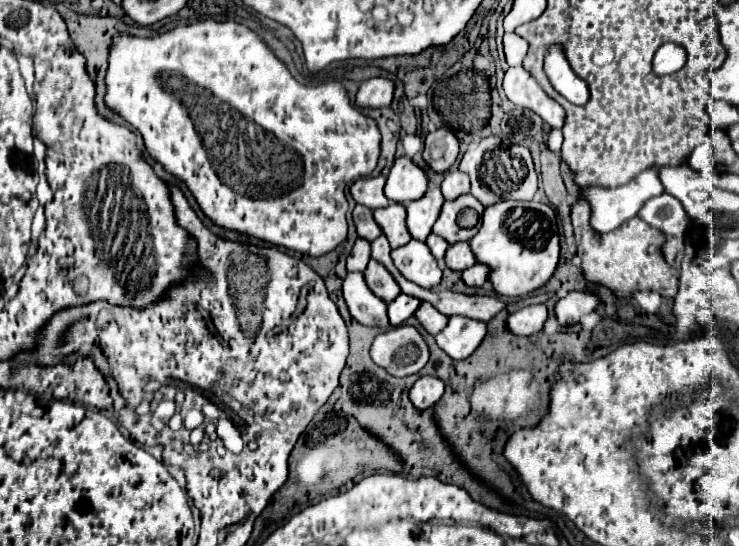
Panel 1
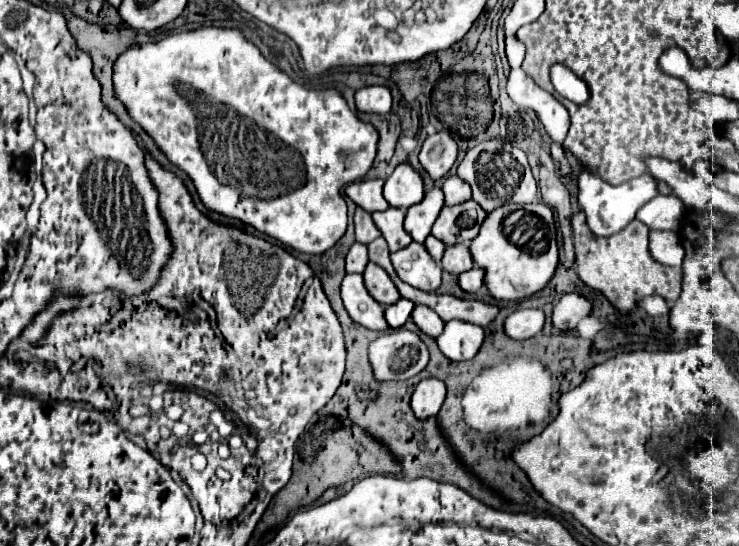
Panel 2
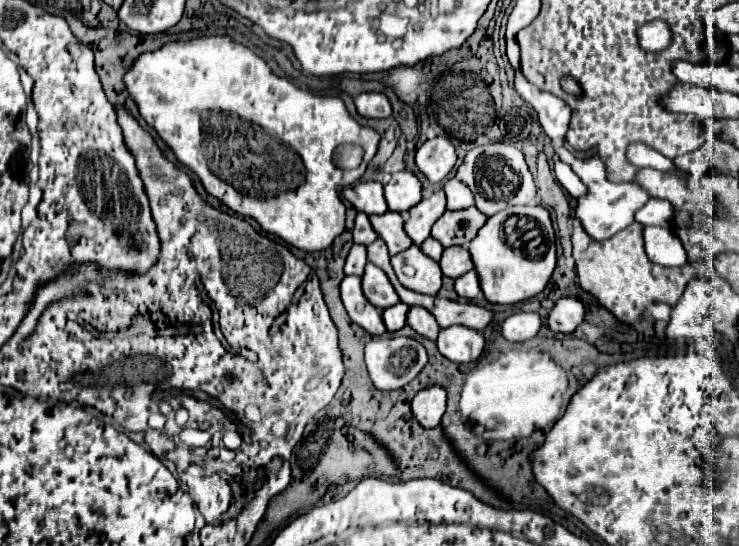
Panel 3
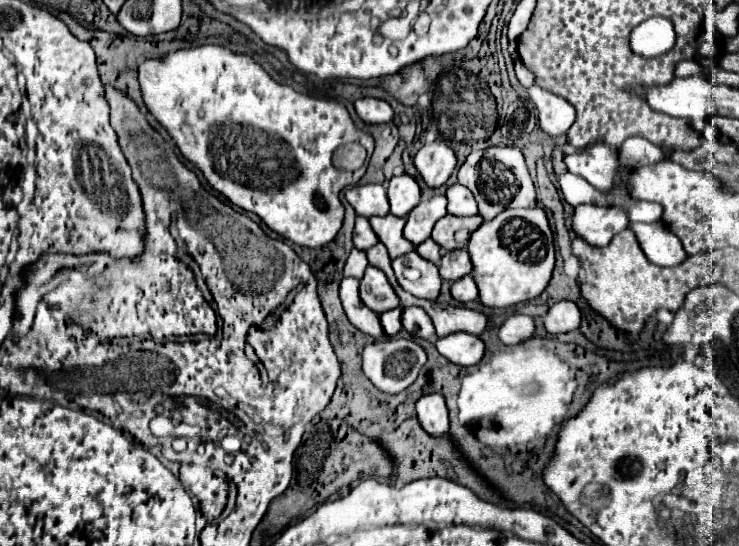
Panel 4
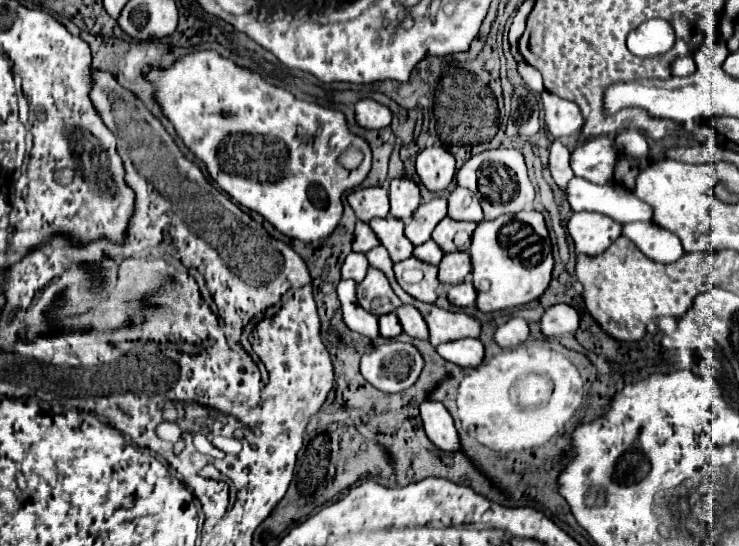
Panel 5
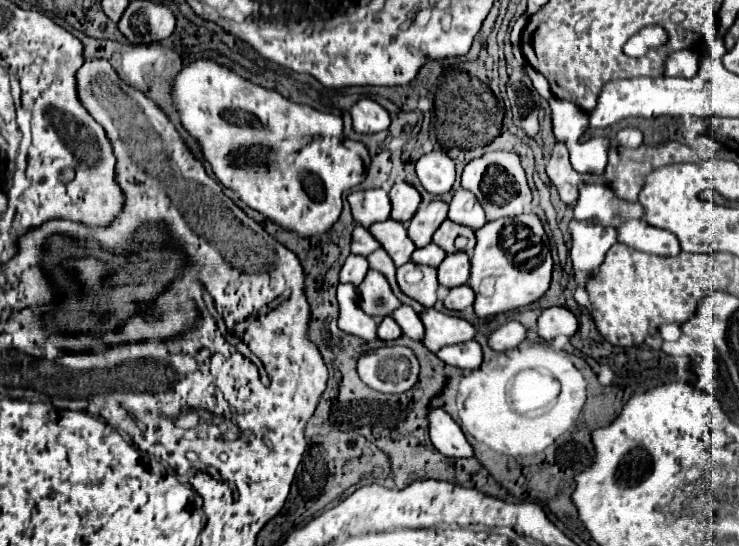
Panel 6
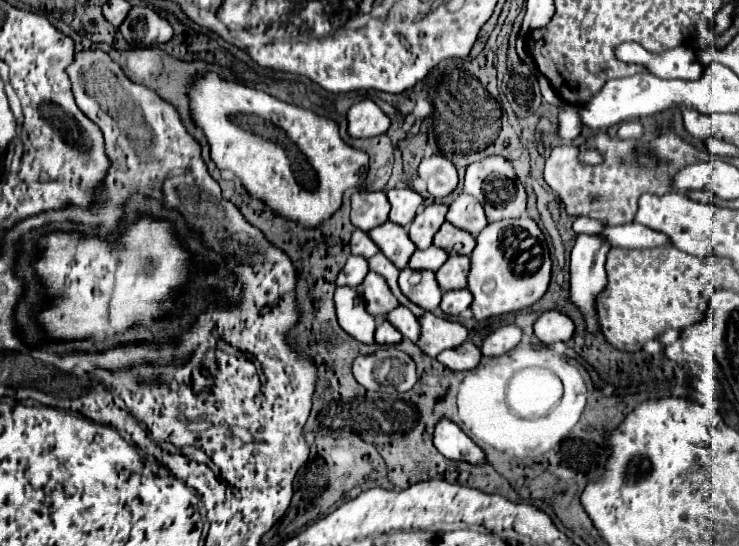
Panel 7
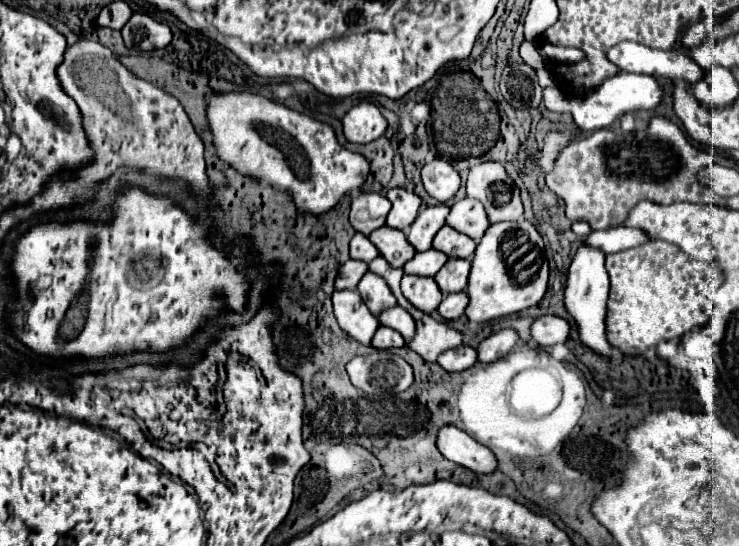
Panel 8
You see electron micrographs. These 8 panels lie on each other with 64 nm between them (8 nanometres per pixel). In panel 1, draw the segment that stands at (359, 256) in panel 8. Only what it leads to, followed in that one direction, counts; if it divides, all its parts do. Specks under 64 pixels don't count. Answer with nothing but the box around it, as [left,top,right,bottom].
[352,204,382,242]

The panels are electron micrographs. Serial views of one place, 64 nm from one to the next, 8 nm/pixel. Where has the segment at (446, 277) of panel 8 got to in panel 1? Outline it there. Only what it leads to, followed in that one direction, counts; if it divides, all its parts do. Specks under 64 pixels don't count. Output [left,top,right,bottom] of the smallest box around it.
[446,242,476,272]

